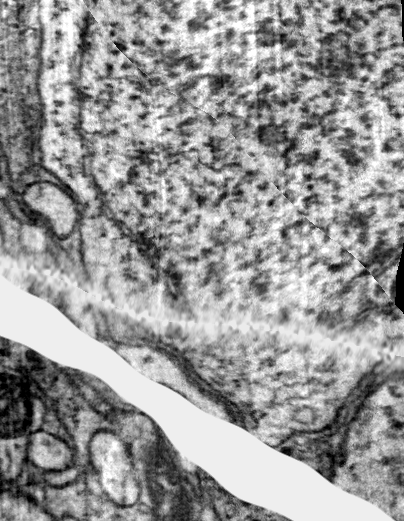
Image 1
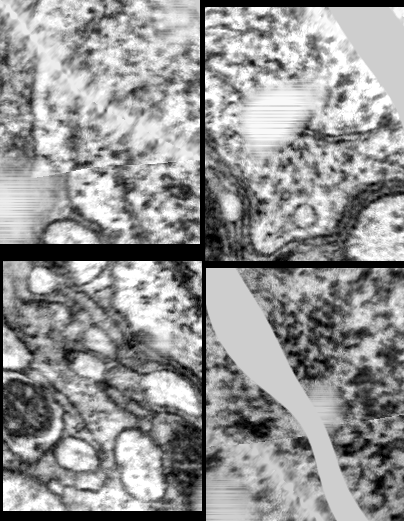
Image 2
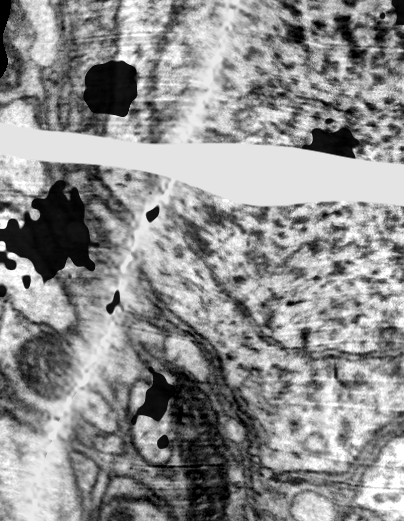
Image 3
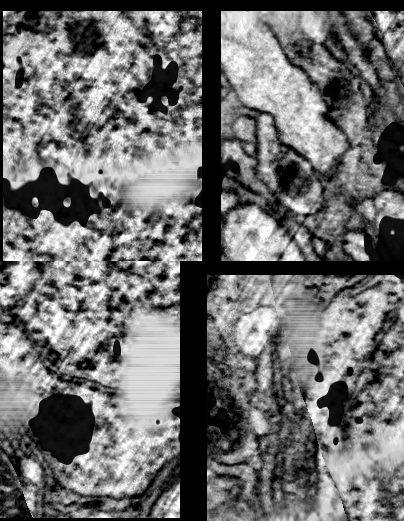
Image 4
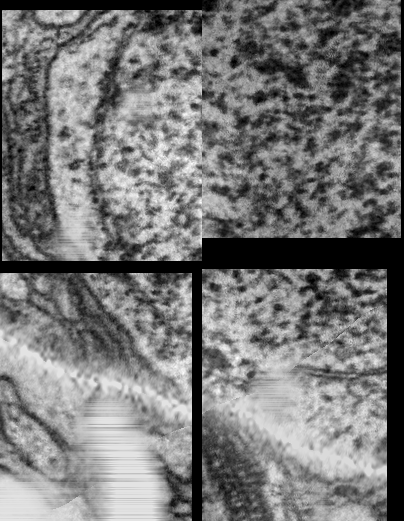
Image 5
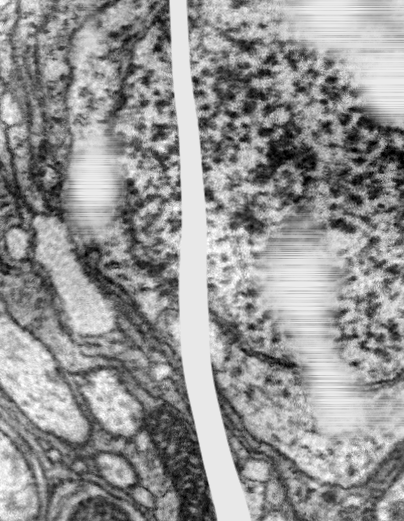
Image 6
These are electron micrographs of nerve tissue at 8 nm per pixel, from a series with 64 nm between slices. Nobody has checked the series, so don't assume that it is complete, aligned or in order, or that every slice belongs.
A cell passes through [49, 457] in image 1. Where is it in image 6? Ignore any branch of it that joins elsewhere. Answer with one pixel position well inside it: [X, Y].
[113, 468]

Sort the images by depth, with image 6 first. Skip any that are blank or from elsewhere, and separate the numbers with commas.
6, 5, 4, 3, 2, 1

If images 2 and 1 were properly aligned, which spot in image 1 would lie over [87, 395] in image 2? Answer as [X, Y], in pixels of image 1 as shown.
[67, 388]

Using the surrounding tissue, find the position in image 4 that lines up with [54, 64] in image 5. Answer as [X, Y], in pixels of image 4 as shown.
[332, 308]

